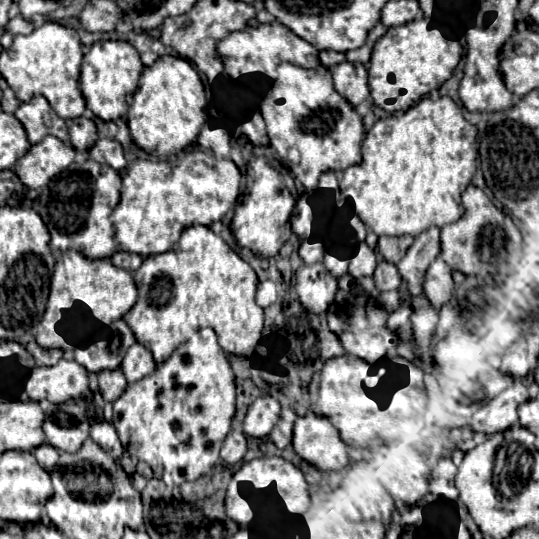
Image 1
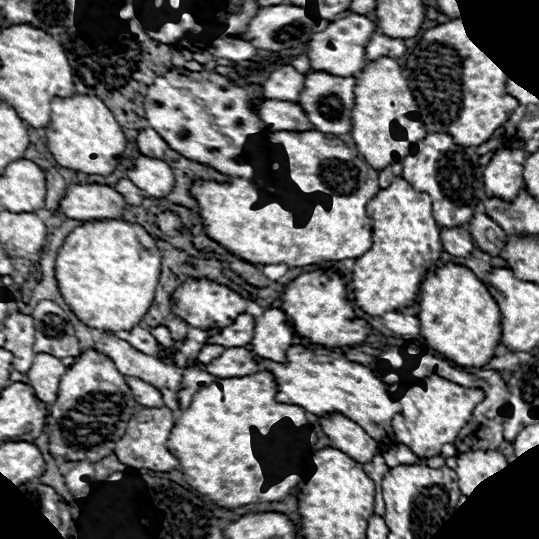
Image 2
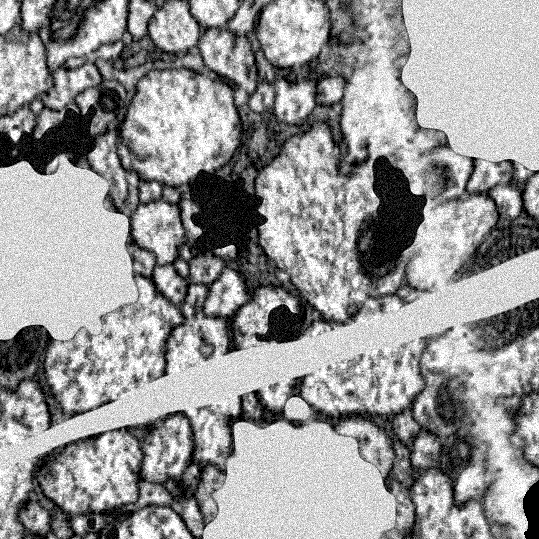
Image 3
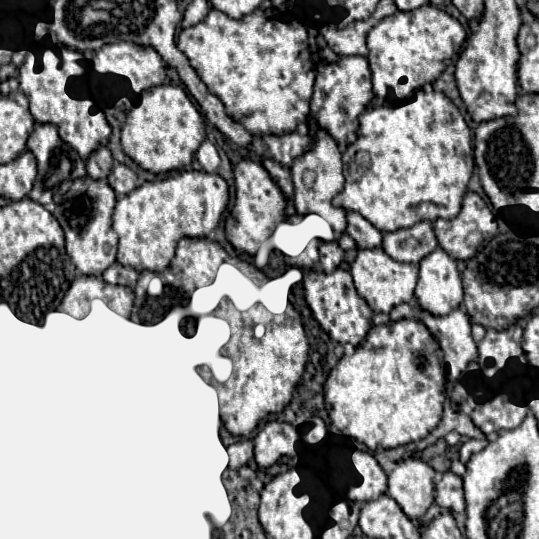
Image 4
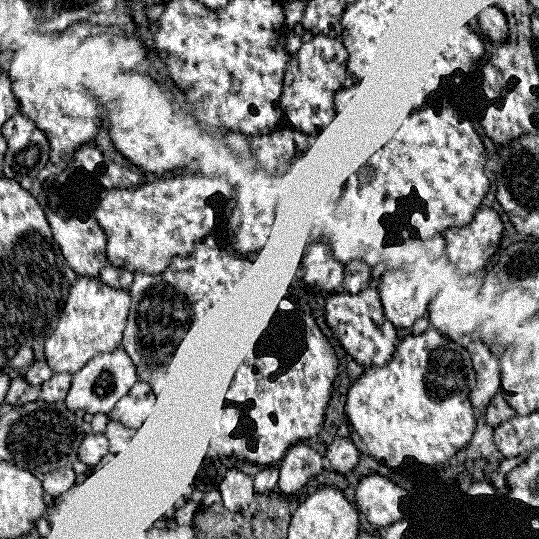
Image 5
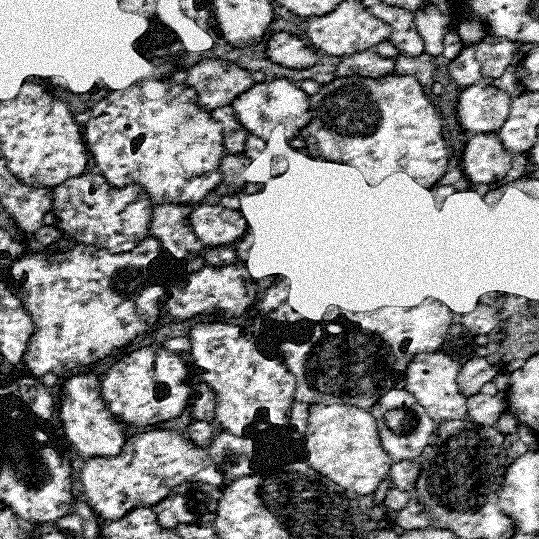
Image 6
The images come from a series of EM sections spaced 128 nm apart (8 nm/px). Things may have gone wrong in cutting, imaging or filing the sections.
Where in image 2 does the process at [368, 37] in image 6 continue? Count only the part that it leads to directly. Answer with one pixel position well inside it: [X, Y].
[45, 375]

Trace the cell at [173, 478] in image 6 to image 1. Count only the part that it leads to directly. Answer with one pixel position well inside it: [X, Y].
[48, 63]

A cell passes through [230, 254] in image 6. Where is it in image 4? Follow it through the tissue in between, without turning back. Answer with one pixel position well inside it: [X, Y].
[282, 175]

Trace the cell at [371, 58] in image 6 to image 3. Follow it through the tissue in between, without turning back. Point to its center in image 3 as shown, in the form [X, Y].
[120, 183]

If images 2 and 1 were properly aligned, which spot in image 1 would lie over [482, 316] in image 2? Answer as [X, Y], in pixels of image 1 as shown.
[149, 102]

